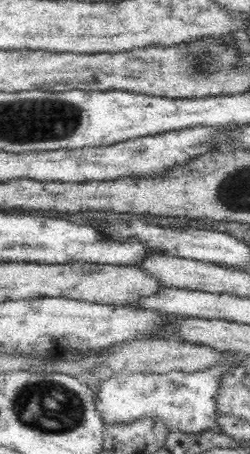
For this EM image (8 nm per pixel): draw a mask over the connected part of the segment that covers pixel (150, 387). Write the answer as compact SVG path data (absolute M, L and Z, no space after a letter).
M228 363L224 367L212 367L198 372L136 372L112 374L102 384L97 394L96 408L104 422L132 422L144 416L159 418L171 426L174 431L200 433L202 430L216 430L216 390L220 376L230 370Z

